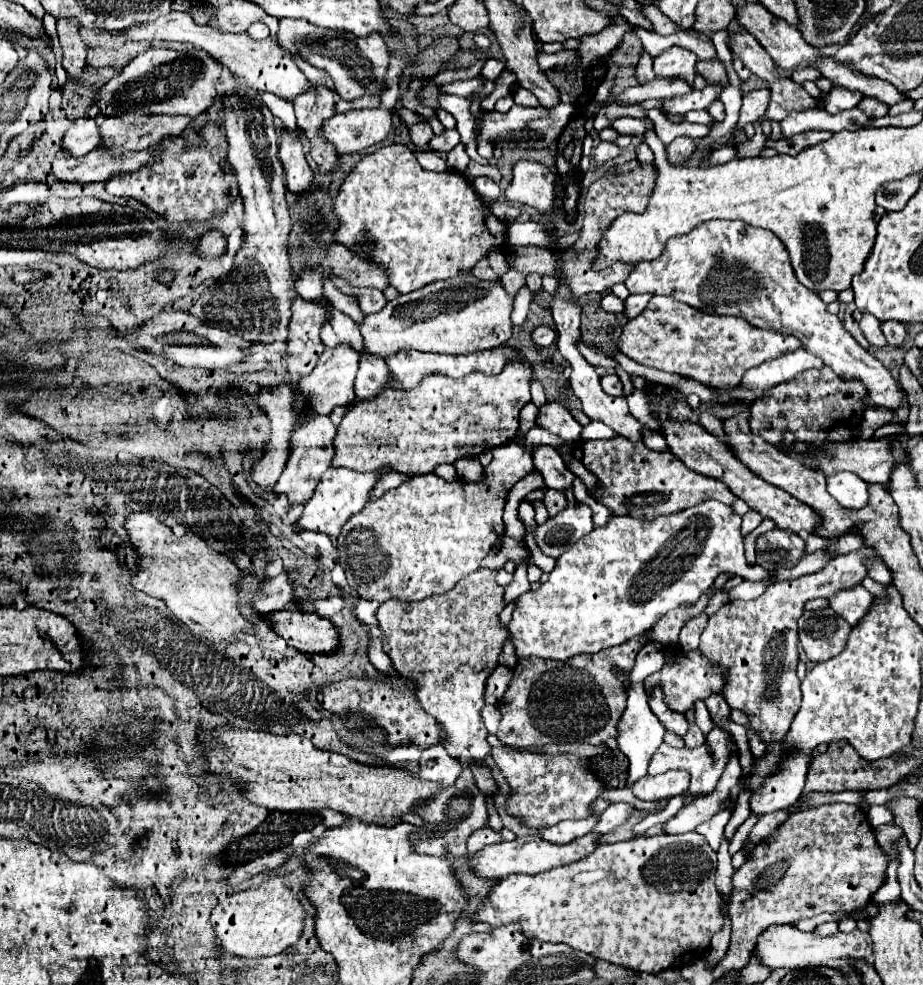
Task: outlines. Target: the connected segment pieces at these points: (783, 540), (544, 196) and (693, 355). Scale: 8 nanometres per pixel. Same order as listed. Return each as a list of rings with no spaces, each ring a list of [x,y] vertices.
[[[781,528],[761,534],[755,542],[755,548],[757,564],[767,570],[793,568],[805,554],[805,542],[797,534],[783,532]]]
[[[519,160],[513,166],[513,180],[505,190],[509,202],[533,206],[541,212],[555,208],[555,172],[539,162]]]
[[[653,296],[647,308],[623,326],[623,334],[617,344],[619,352],[643,366],[679,374],[683,378],[693,378],[717,394],[729,392],[731,396],[727,400],[711,400],[711,408],[719,420],[727,420],[743,412],[755,400],[753,390],[737,390],[743,374],[749,368],[799,348],[803,348],[803,344],[799,344],[795,336],[783,336],[773,330],[755,328],[743,318],[699,312],[689,304],[671,300],[669,296]]]

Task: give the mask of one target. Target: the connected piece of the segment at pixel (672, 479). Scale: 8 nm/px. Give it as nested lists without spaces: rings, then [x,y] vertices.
[[[619,434],[615,438],[589,440],[583,446],[583,464],[597,476],[597,486],[589,494],[619,516],[629,514],[641,520],[655,520],[655,516],[675,514],[709,498],[723,504],[737,500],[723,482],[689,470],[671,452],[653,452],[643,442],[631,442]]]

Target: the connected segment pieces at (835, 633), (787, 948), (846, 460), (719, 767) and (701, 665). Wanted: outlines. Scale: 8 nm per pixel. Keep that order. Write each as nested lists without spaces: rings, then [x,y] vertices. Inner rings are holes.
[[[831,608],[803,612],[799,618],[799,642],[811,662],[825,662],[837,656],[847,642],[851,626]]]
[[[781,924],[781,926],[771,926],[765,928],[759,934],[757,940],[757,952],[755,952],[757,960],[767,966],[767,968],[805,968],[805,966],[819,966],[825,960],[831,958],[871,958],[871,938],[867,936],[867,932],[861,930],[853,930],[849,934],[845,932],[837,932],[835,936],[817,936],[813,932],[799,932],[793,926]]]
[[[871,438],[871,440],[853,440],[853,442],[839,442],[827,444],[827,454],[835,458],[823,458],[817,454],[817,460],[811,464],[815,470],[823,472],[825,476],[833,476],[837,472],[853,472],[867,484],[889,484],[891,482],[891,448],[887,448],[885,438]]]
[[[717,726],[707,734],[707,742],[701,744],[699,748],[693,748],[693,750],[689,750],[689,748],[671,748],[663,742],[661,748],[655,750],[655,756],[651,756],[651,764],[649,764],[647,772],[651,776],[655,776],[655,774],[663,774],[663,772],[673,770],[673,768],[681,768],[681,770],[687,770],[691,774],[691,786],[689,788],[691,788],[693,796],[697,792],[713,792],[715,786],[717,786],[717,780],[719,780],[719,776],[721,776],[721,772],[723,772],[723,768],[729,760],[729,748],[727,746],[729,746],[729,736],[723,730],[719,730]],[[707,748],[713,748],[713,754],[709,754]]]
[[[665,649],[664,653],[665,668],[645,680],[645,690],[651,690],[653,686],[661,684],[663,692],[665,692],[665,702],[675,712],[685,714],[689,708],[693,708],[695,700],[705,700],[709,694],[715,694],[715,692],[723,690],[725,682],[723,682],[723,676],[719,674],[719,668],[715,664],[711,664],[707,658],[701,658],[699,650],[683,654],[683,652],[673,652],[673,650]]]

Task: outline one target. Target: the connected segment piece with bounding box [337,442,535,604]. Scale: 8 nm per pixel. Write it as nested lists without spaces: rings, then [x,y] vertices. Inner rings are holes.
[[[509,442],[493,448],[493,460],[485,468],[487,476],[483,482],[447,482],[437,474],[407,478],[399,488],[385,492],[379,500],[369,502],[359,514],[351,516],[347,526],[341,530],[337,538],[337,554],[339,564],[347,576],[347,584],[357,592],[359,598],[375,600],[379,604],[391,598],[415,602],[435,594],[445,594],[461,578],[477,570],[493,544],[503,536],[505,526],[501,514],[505,508],[507,492],[517,480],[533,470],[535,466],[531,464],[531,454],[525,452],[519,442]]]

